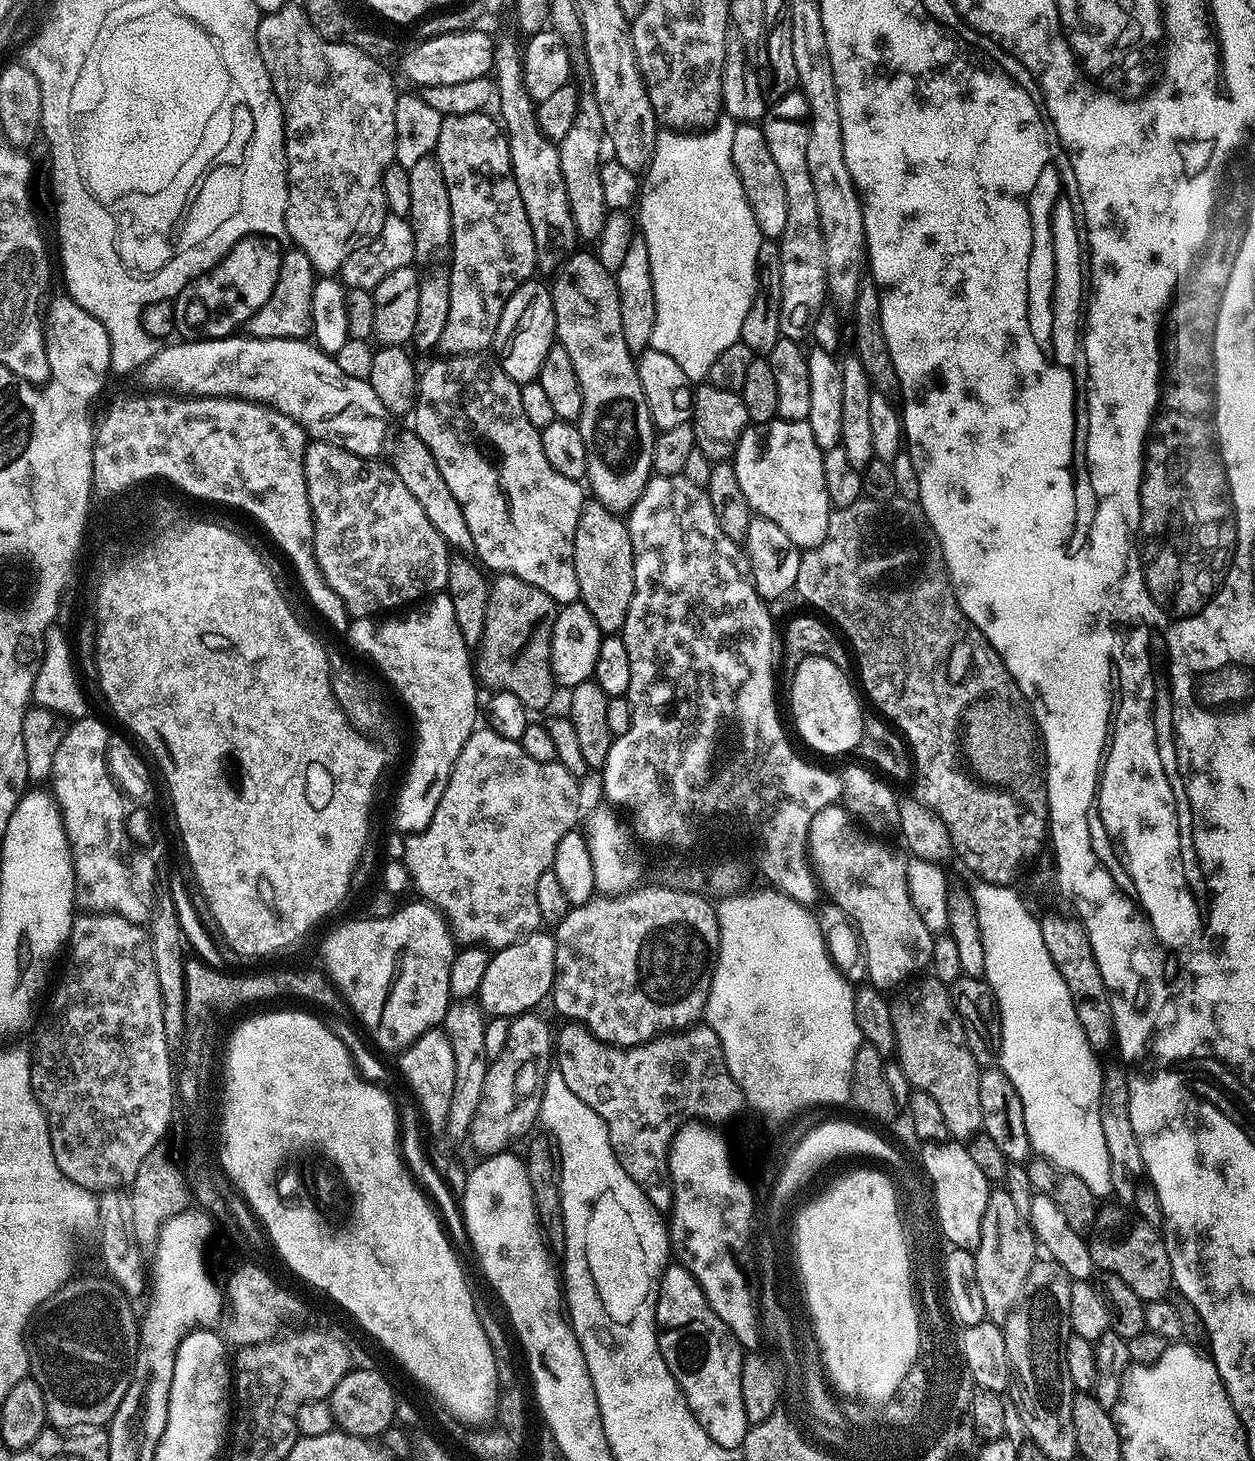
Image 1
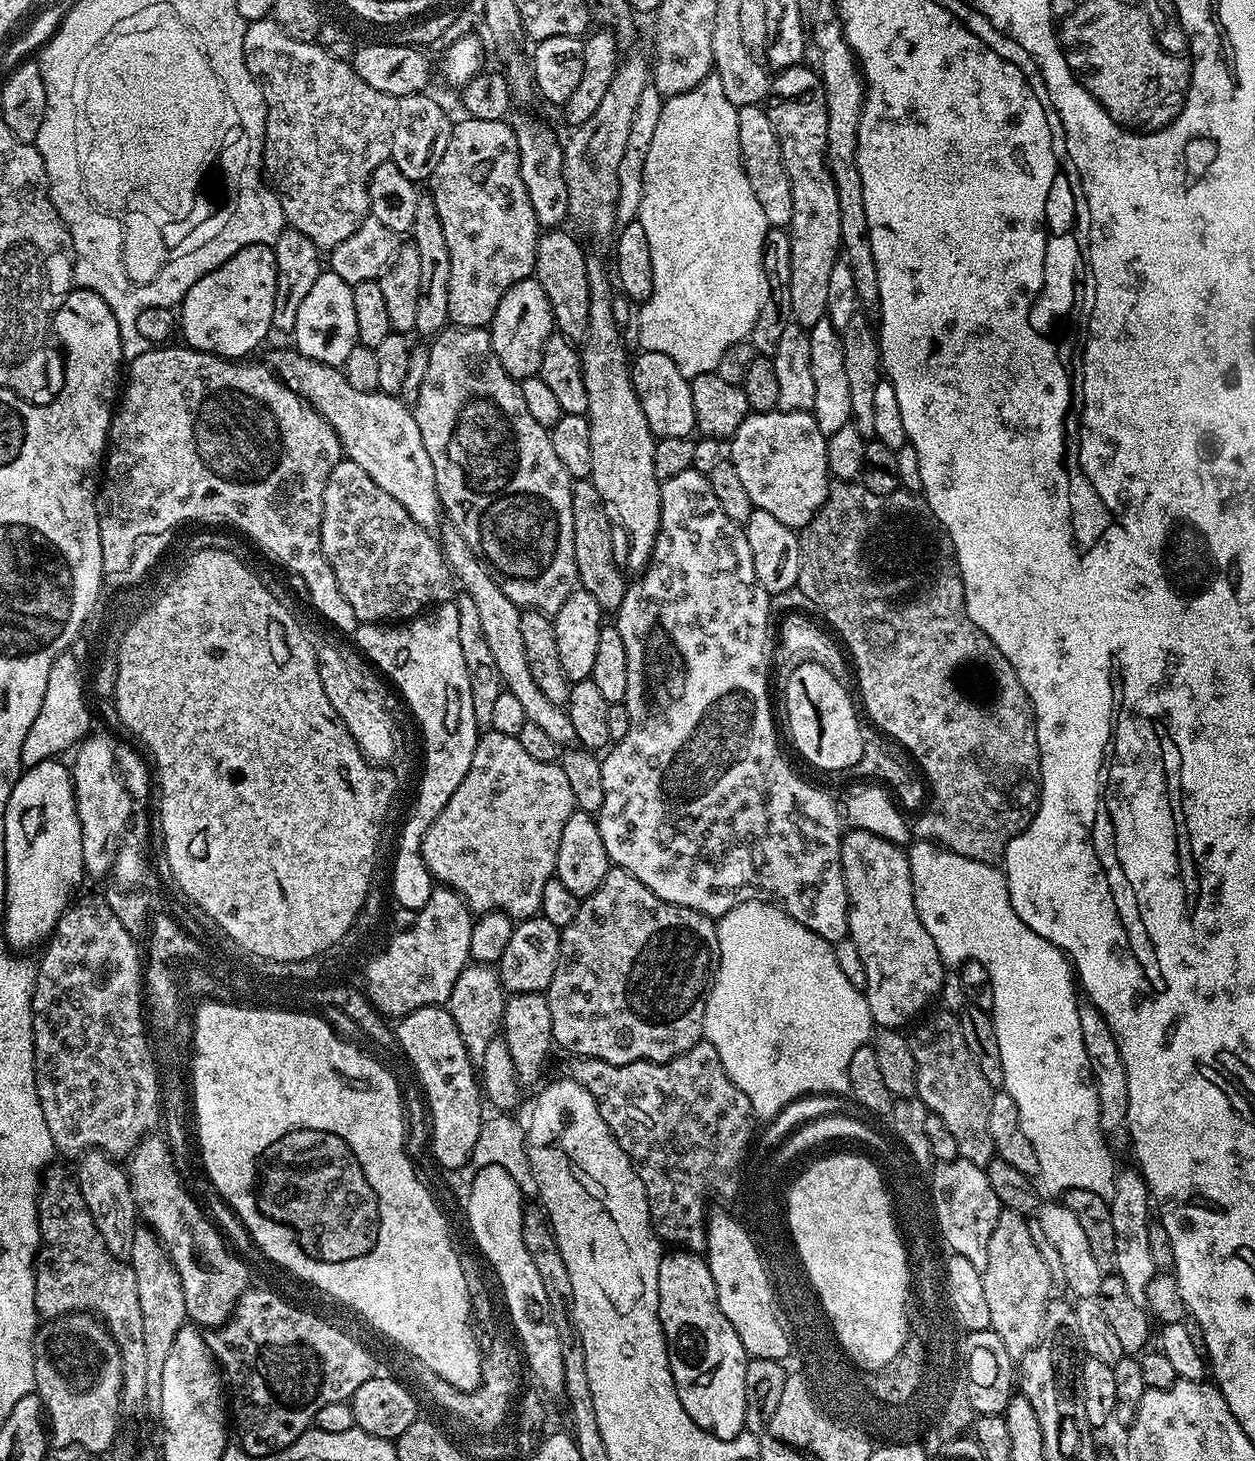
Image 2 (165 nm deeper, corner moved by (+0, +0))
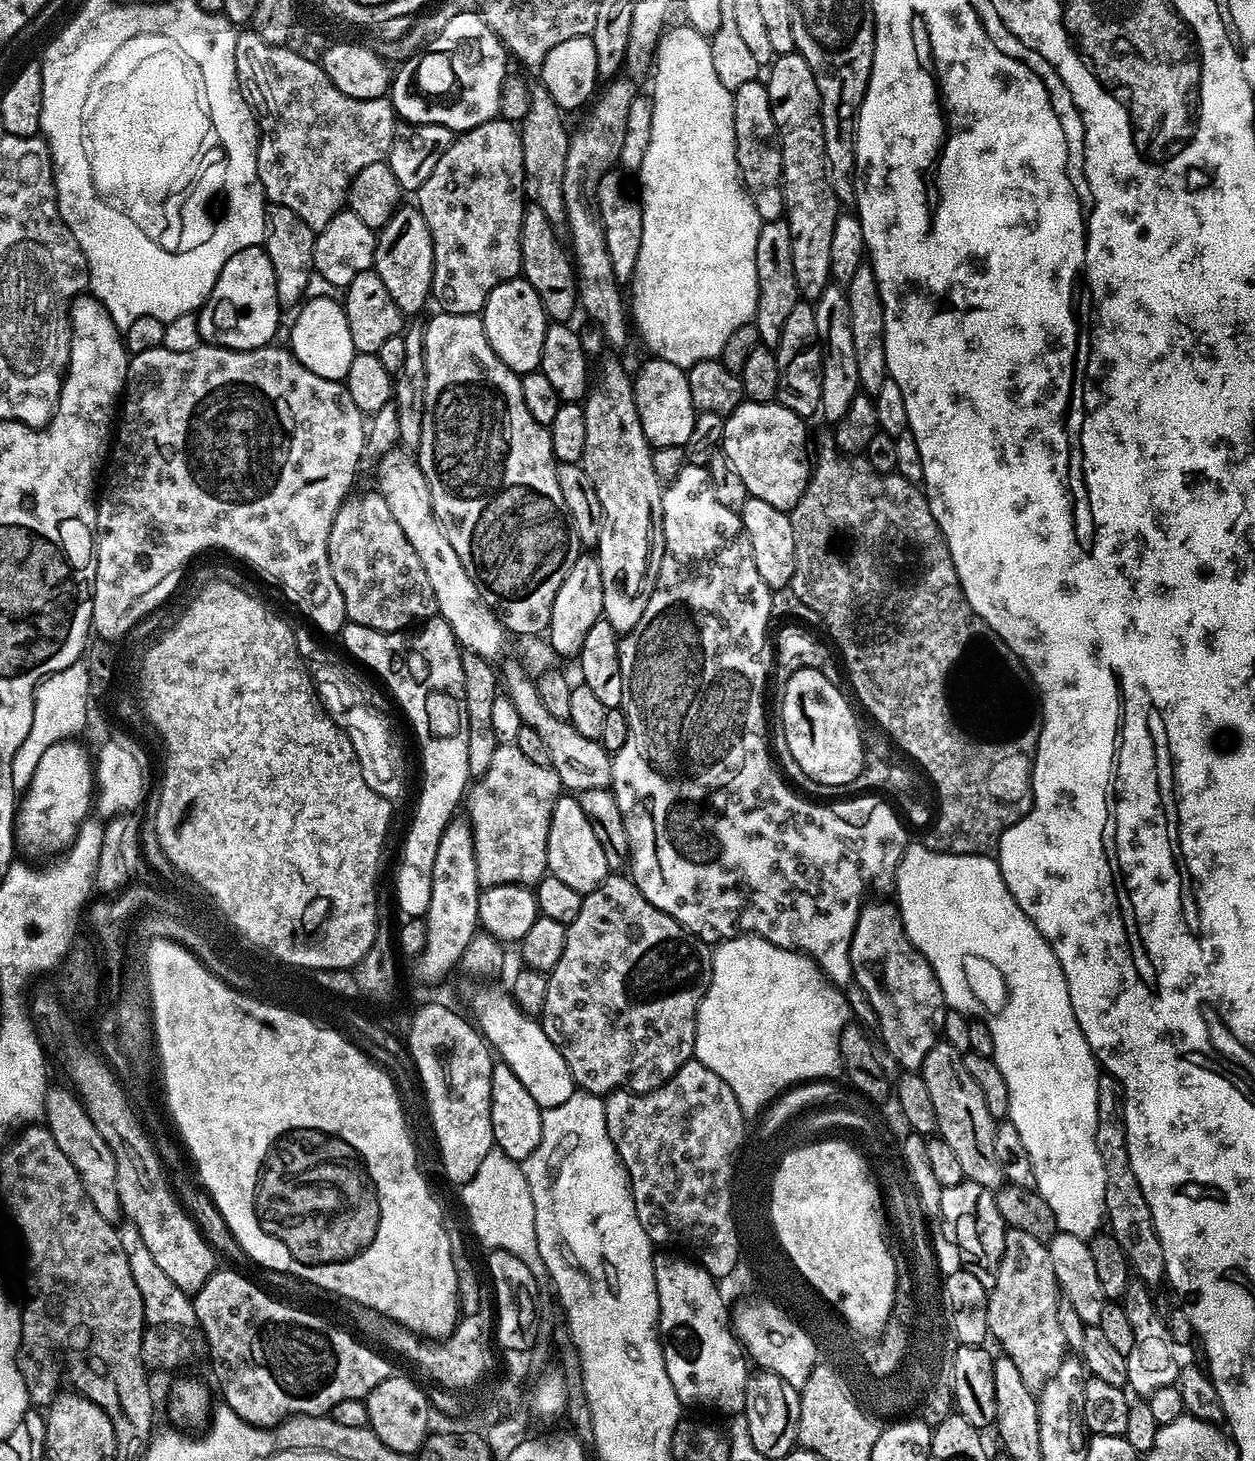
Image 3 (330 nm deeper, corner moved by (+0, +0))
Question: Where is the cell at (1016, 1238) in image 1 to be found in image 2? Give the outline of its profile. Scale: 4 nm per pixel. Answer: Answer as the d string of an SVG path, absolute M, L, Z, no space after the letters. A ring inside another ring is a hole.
M1004 1208L998 1214L990 1246L986 1250L986 1266L982 1269L982 1288L993 1332L1002 1338L1006 1350L1014 1358L1025 1356L1040 1340L1044 1331L1044 1316L1053 1295L1050 1274L1037 1247L1030 1238L1029 1217L1022 1212Z

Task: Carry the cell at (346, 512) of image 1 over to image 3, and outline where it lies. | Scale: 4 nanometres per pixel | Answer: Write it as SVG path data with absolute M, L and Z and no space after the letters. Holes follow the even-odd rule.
M376 490L366 493L365 496L356 495L349 495L338 510L334 526L330 526L328 543L330 570L334 570L334 582L338 582L338 590L342 590L348 620L354 624L370 626L379 632L399 632L417 622L435 617L436 599L434 590L430 590L430 578L426 578L426 570L422 570L422 562L418 554L414 554L414 546L406 542L402 526L398 526L394 514L390 514L386 498L382 498Z

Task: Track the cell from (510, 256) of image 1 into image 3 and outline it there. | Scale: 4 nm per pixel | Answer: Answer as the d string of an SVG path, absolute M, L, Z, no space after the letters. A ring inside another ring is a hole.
M497 118L486 122L482 126L474 126L469 132L459 133L453 139L450 150L442 154L438 161L438 166L434 166L434 174L422 182L422 186L417 188L414 193L415 203L418 205L420 213L426 218L426 222L432 231L432 241L434 242L434 274L432 275L432 294L431 299L436 300L439 311L449 312L450 314L470 314L475 316L483 313L486 298L490 298L490 290L507 280L515 280L522 272L522 250L520 249L520 235L522 234L522 218L526 207L526 197L524 192L523 174L523 138L521 129L513 121Z

